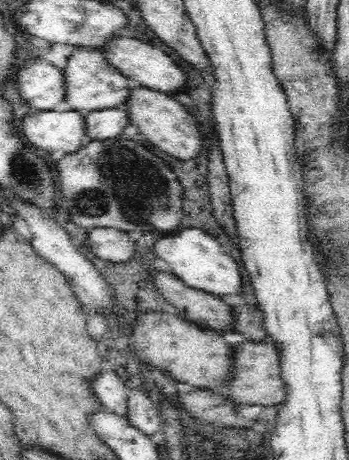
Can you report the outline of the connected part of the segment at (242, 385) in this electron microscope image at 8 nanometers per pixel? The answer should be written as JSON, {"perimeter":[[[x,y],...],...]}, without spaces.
{"perimeter":[[[250,340],[238,343],[230,351],[230,366],[232,377],[226,387],[228,393],[223,395],[236,407],[239,405],[272,407],[279,406],[285,401],[286,387],[278,369],[278,350],[274,343],[253,342]]]}

